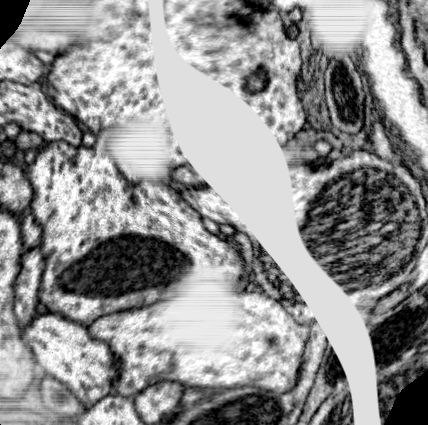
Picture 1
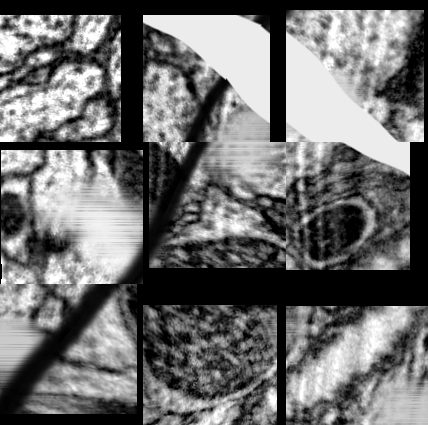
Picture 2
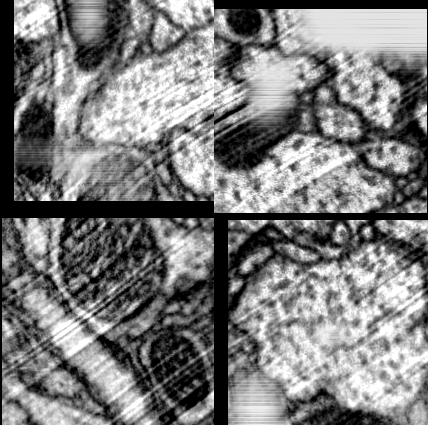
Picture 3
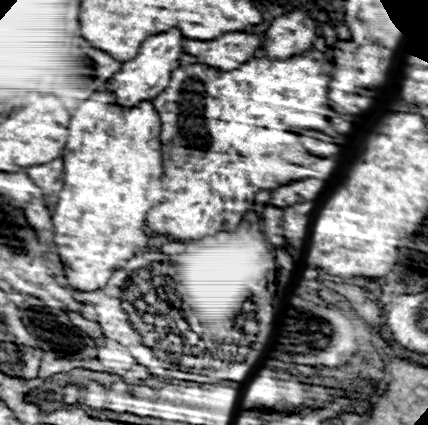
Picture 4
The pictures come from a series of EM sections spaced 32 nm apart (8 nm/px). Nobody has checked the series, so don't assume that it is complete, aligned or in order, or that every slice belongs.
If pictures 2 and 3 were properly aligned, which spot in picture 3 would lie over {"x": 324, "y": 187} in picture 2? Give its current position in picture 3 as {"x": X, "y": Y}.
{"x": 243, "y": 369}

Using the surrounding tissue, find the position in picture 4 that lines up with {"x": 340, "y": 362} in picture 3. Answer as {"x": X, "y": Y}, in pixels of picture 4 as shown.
{"x": 368, "y": 200}

